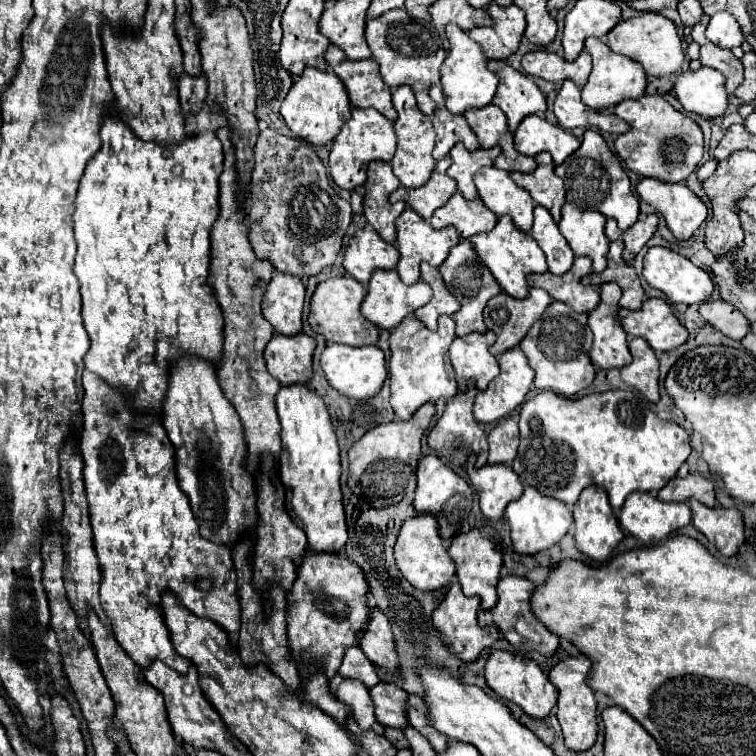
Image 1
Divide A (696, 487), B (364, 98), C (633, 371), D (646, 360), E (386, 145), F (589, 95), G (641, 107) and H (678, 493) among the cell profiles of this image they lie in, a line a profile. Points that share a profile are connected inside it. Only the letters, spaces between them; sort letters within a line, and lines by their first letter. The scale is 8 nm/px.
A H
B
C D
E
F
G

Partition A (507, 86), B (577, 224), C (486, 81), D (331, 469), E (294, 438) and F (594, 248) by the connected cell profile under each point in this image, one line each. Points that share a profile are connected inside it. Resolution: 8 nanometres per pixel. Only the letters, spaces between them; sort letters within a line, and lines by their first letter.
A
B F
C
D E

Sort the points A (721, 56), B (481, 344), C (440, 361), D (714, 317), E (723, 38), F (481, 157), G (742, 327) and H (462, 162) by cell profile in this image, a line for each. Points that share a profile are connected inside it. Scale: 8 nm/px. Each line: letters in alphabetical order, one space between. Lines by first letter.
A
B
C
D G
E
F H

